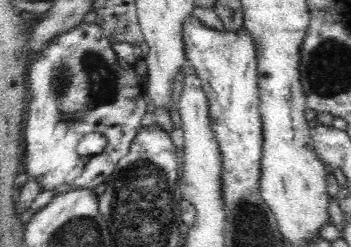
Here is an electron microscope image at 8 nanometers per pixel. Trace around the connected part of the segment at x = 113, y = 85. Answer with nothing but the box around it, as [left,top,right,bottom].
[22,22,147,195]

